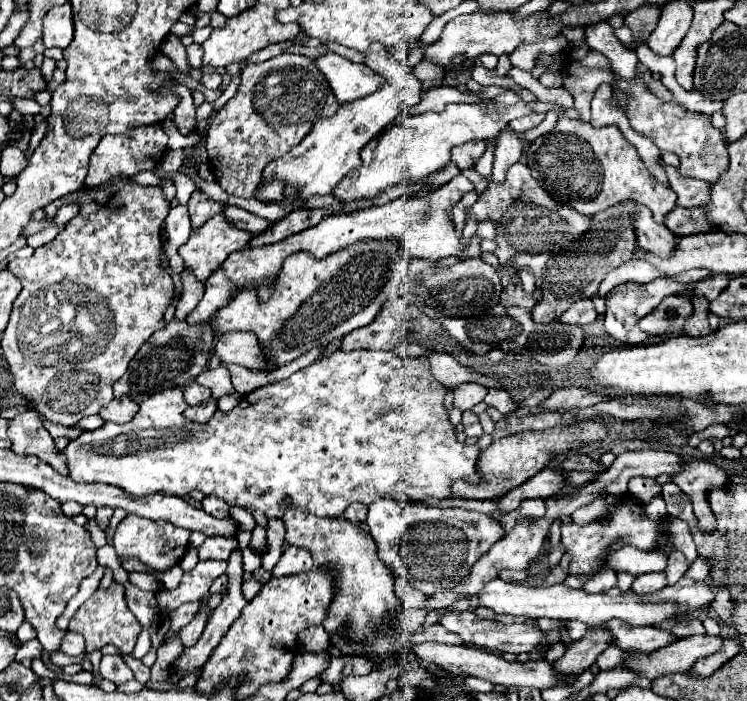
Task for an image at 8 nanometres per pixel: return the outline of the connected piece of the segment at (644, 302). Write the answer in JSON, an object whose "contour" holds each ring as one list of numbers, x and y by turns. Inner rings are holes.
{"contour":[[657,278,653,280,653,284,647,284,647,286,637,286,637,288,615,288,613,292,609,292,609,296,605,298,605,304,607,304,607,312,605,312,605,328,609,332,611,338,623,342,623,344,629,344,629,346,635,346,635,344,643,344,645,340,649,340,651,336,647,336,637,324,643,316,647,316,651,310,655,310,655,306,659,306,659,302,671,294,679,294,687,290,687,284,683,282,677,282,673,278]]}

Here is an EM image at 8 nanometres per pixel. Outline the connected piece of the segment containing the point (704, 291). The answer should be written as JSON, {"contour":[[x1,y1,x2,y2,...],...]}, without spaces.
{"contour":[[713,274,713,276,697,282,693,286,693,294,695,296,703,296,707,300,713,300,719,292,723,292,723,288,729,284,729,280,731,280,731,276,727,276,727,274,719,274,719,276]]}

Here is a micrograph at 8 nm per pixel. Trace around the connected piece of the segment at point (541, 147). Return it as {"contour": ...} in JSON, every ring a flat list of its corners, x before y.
{"contour":[[563,116,553,132,527,144,523,162,557,202,569,204,585,216,633,200,647,206,653,212,655,222,663,224,665,214,675,208,677,194,653,178,637,150,623,138,617,126,593,128,583,120]]}

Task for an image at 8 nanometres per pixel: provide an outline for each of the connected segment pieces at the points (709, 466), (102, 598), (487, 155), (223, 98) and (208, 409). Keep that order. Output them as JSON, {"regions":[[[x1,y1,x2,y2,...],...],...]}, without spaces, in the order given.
{"regions":[[[687,460,679,474,671,474,671,480,691,498,699,528,705,532,713,530,715,516,707,504,707,492,713,486,725,486,729,474,711,460]],[[113,582,113,586,109,590,97,590,85,604,81,604,81,608,75,612,75,616,69,622,69,630,75,634,81,634,85,638,87,652,95,652,105,644,113,644,121,652,131,654,135,648,135,642,137,642,137,636,141,632,141,624,137,622,137,618,133,616,133,612,127,606,123,586]],[[496,140,488,141,486,151,477,163,477,170,480,175,488,179,491,178,492,174,495,145]],[[240,73,231,79,226,90,214,102,214,111,212,116,210,116,210,118,214,119,216,113,236,94,239,84,240,84]],[[211,398,211,402,207,402,207,404,187,408,183,416,189,418,189,422,195,422,195,424,207,424,209,418,213,418,215,412,217,412,217,402]]]}

